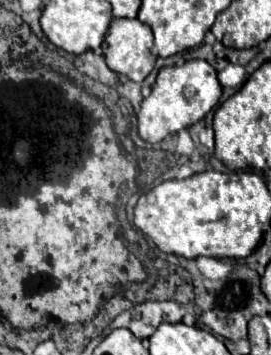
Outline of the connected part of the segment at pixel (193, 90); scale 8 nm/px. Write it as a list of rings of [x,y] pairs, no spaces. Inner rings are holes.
[[[195,59],[187,61],[181,67],[165,67],[159,71],[151,95],[143,99],[141,109],[137,113],[139,137],[149,143],[159,143],[167,135],[191,127],[219,103],[219,97],[221,85],[217,81],[217,71],[207,61]]]

